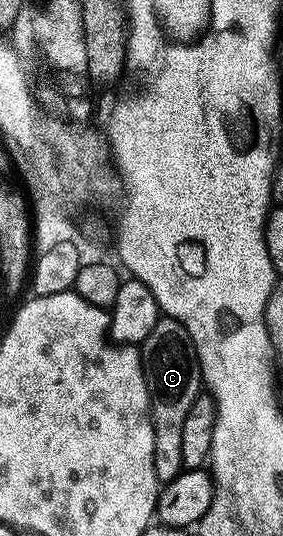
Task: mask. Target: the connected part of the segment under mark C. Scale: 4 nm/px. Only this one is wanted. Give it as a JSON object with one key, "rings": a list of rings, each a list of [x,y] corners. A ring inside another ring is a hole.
{"rings":[[[166,316],[149,332],[141,344],[143,375],[147,381],[147,395],[151,397],[151,423],[155,437],[155,474],[160,483],[172,482],[183,470],[181,460],[181,428],[189,408],[201,397],[203,374],[199,371],[199,357],[189,332],[178,322]]]}

